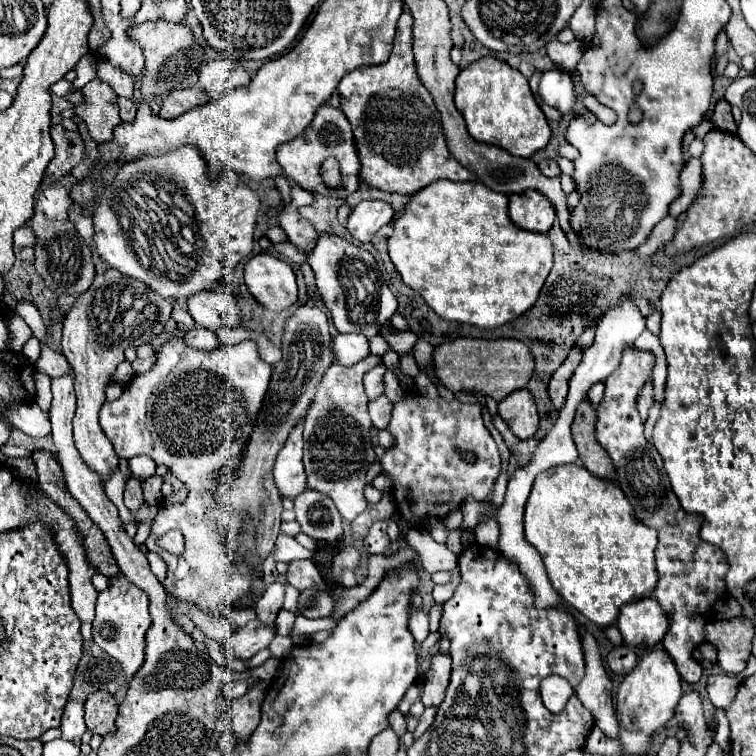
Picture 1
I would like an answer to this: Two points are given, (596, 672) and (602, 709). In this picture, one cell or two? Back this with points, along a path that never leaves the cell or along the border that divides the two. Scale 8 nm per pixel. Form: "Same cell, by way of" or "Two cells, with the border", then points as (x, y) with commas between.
Same cell, by way of (596, 710)

